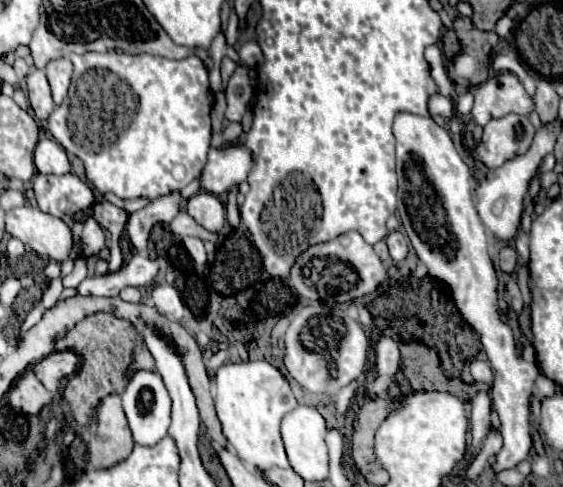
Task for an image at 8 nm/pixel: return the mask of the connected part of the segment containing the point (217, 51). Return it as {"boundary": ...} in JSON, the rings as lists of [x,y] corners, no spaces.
{"boundary":[[[222,31],[214,37],[214,41],[212,41],[212,45],[210,45],[210,53],[212,53],[212,59],[214,59],[216,65],[220,63],[222,57],[232,57],[234,61],[240,61],[240,59],[238,59],[238,53],[226,43],[226,37],[224,37]]]}

